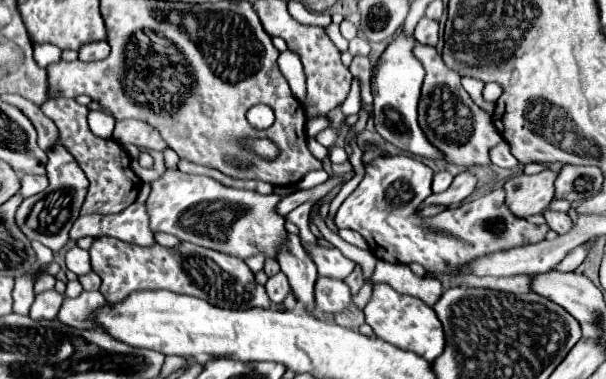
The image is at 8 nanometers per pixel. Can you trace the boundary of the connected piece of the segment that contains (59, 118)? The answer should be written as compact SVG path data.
M50 99L41 105L45 115L53 120L59 131L59 138L66 143L66 149L74 155L74 159L80 163L82 171L86 173L90 181L88 197L82 207L82 215L88 213L120 213L130 203L136 201L138 189L142 181L132 173L130 169L130 155L124 151L124 147L114 139L100 139L96 137L86 123L88 107L78 105L74 99Z

